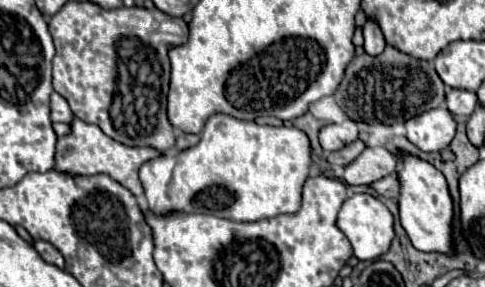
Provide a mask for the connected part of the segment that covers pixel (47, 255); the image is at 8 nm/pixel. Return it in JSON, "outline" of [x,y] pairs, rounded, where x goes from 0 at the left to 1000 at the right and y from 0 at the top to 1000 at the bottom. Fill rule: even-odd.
{"outline":[[[74,836],[74,843],[70,843],[70,864],[74,864],[74,878],[82,885],[82,899],[87,899],[91,913],[111,920],[111,927],[120,927],[120,934],[132,934],[132,899],[128,899],[128,885],[124,885],[103,843]]]}

